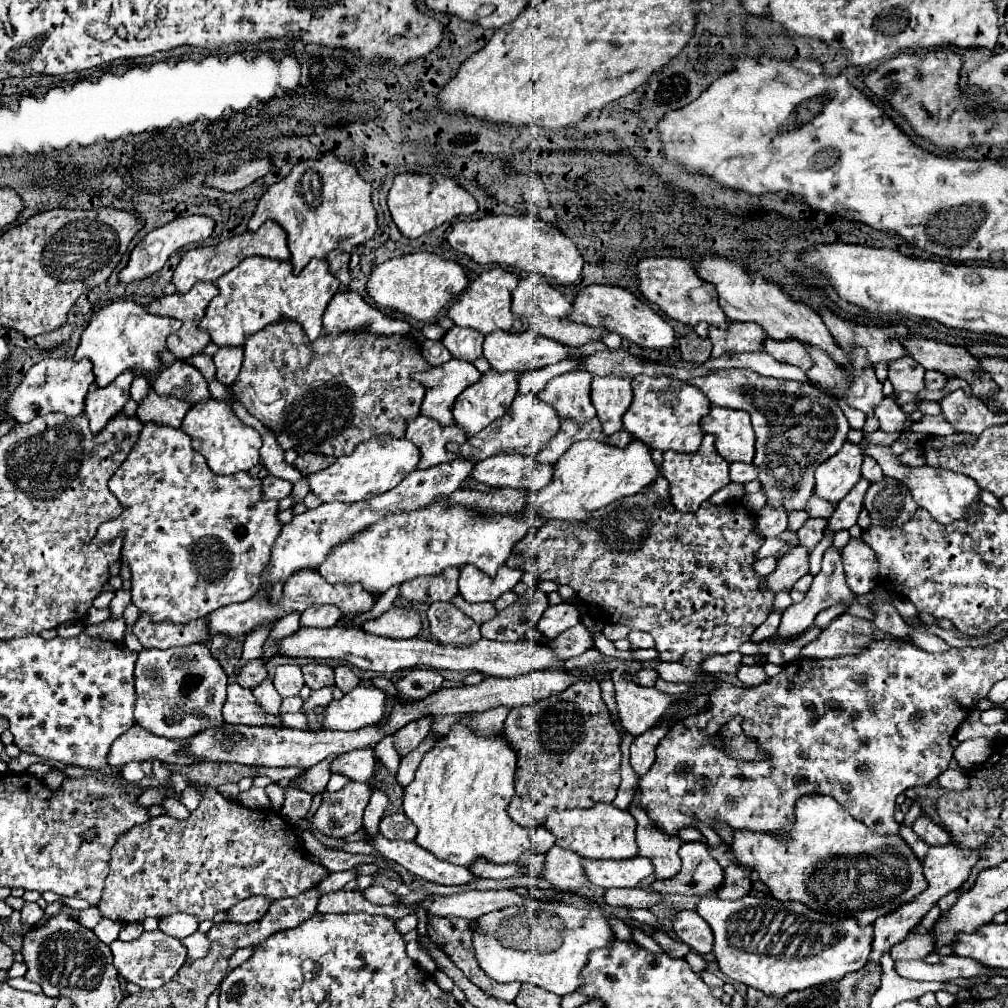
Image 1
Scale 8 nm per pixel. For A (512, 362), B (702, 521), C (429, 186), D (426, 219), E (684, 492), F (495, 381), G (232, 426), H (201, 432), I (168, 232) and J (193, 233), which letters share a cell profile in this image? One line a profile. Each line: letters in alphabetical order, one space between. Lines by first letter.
A
B
C D
E
F
G H
I J

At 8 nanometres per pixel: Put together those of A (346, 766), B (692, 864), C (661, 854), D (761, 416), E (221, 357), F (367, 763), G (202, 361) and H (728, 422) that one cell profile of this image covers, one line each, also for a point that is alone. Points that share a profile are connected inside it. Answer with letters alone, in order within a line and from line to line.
A F
B
C
D
E
G
H

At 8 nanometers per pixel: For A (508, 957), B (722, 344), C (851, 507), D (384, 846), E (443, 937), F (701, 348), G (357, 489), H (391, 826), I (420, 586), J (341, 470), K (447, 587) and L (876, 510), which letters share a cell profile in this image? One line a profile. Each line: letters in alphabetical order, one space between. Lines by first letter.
A
B
C
D
E
F
G J
H
I K
L

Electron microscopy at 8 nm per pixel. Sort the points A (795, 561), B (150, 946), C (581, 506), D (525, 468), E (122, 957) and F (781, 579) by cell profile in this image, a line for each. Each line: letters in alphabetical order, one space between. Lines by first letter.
A F
B E
C
D

